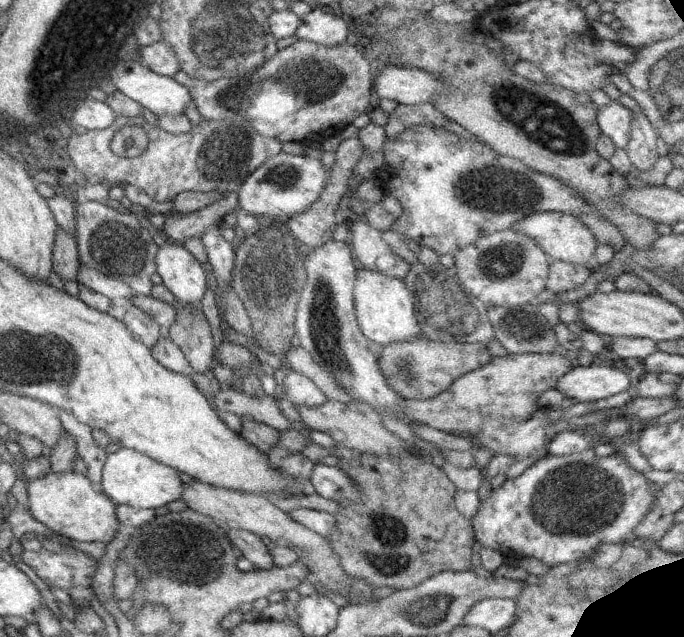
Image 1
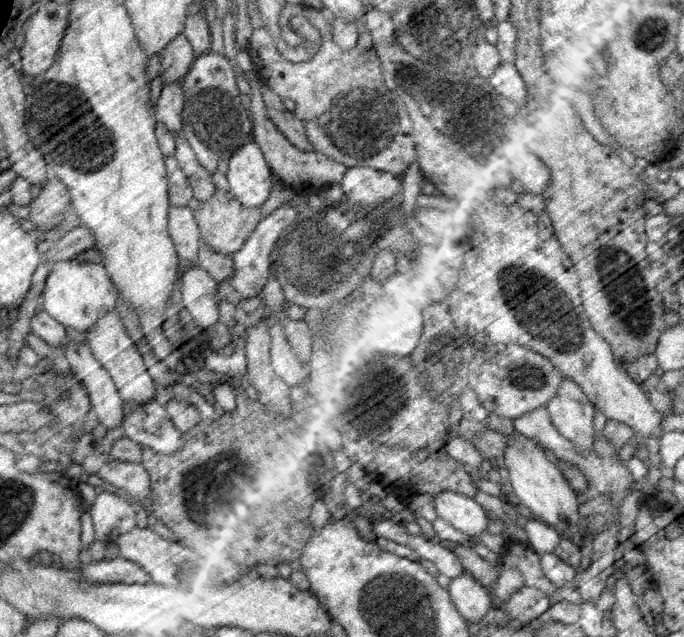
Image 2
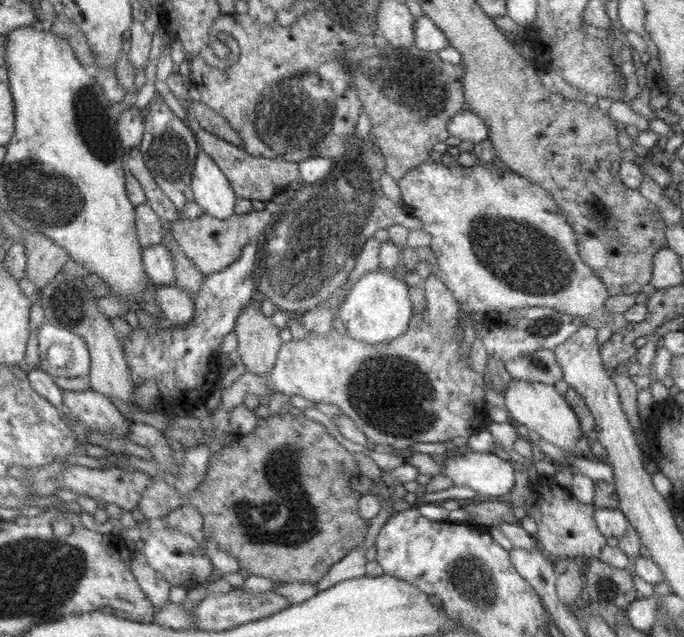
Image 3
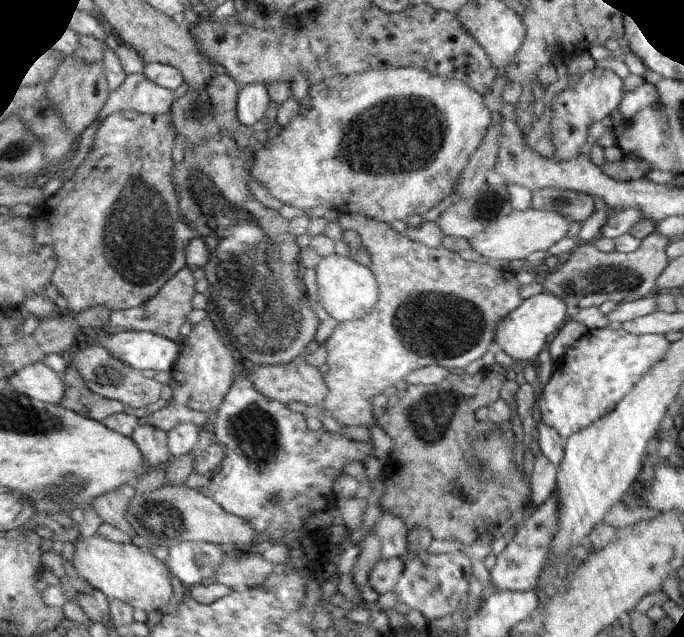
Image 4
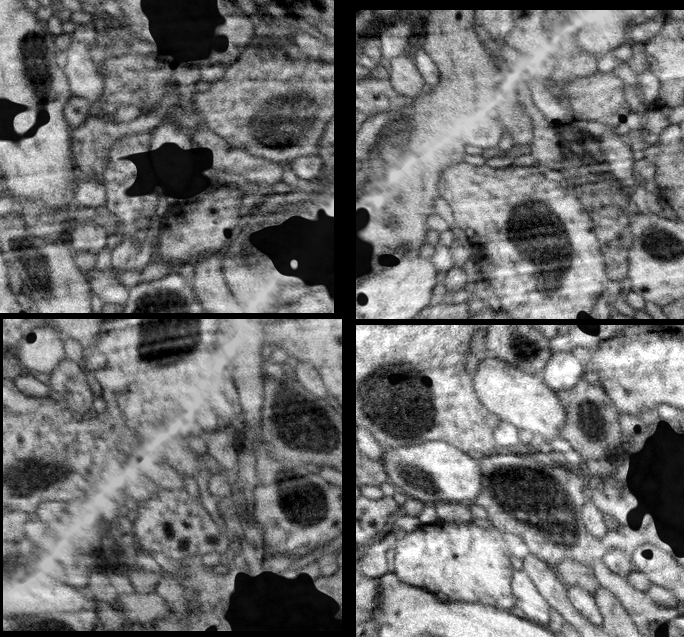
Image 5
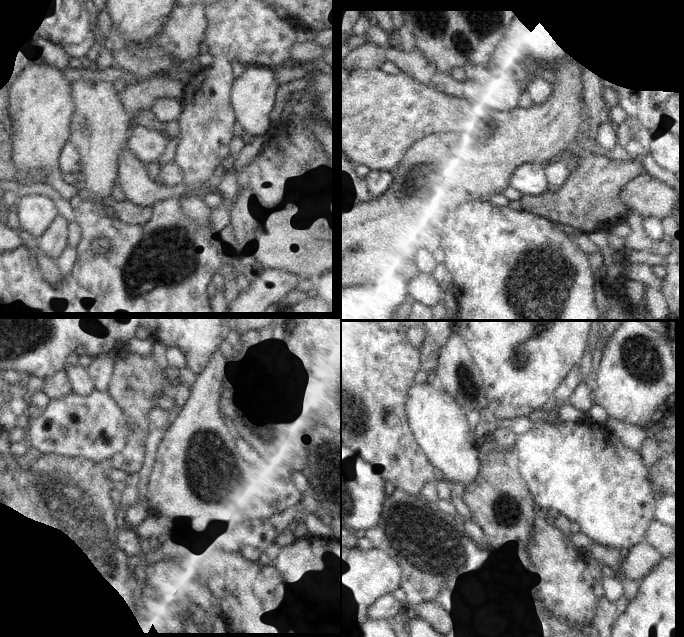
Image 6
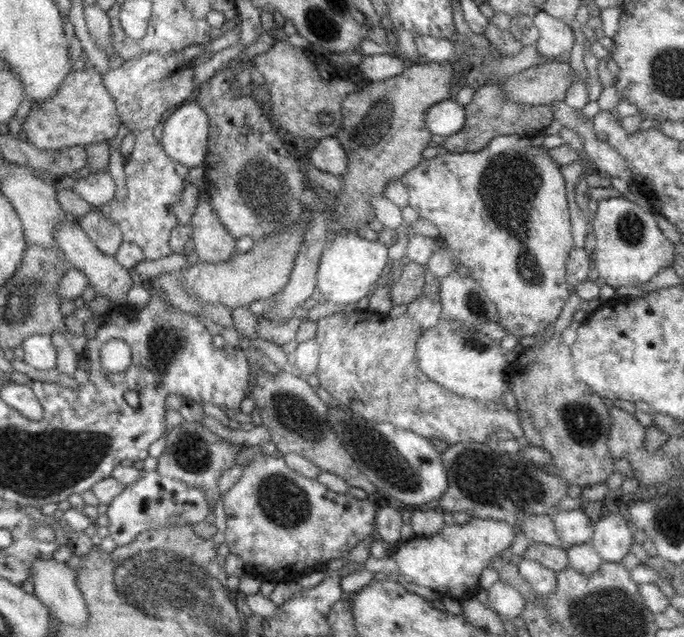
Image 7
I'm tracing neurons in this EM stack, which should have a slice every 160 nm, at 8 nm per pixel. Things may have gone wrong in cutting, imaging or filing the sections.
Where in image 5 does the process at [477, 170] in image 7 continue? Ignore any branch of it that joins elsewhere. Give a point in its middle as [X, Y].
[526, 228]

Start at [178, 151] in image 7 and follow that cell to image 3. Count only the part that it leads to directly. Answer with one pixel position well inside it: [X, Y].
[211, 190]

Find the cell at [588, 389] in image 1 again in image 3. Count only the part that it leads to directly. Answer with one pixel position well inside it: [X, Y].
[486, 474]

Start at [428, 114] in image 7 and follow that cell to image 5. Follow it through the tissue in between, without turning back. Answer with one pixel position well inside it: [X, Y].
[481, 133]

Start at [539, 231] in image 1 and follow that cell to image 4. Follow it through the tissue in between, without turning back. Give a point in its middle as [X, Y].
[514, 162]

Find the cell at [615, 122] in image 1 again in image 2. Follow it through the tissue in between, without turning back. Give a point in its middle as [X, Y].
[672, 352]

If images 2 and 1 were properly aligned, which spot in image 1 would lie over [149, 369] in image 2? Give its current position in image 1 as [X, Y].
[236, 483]

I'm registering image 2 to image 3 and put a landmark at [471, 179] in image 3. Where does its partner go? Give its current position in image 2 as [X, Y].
[510, 211]

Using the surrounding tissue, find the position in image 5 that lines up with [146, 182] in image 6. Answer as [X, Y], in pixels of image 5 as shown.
[100, 273]

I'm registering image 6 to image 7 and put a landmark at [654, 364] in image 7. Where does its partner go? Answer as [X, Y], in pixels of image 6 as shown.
[593, 490]

